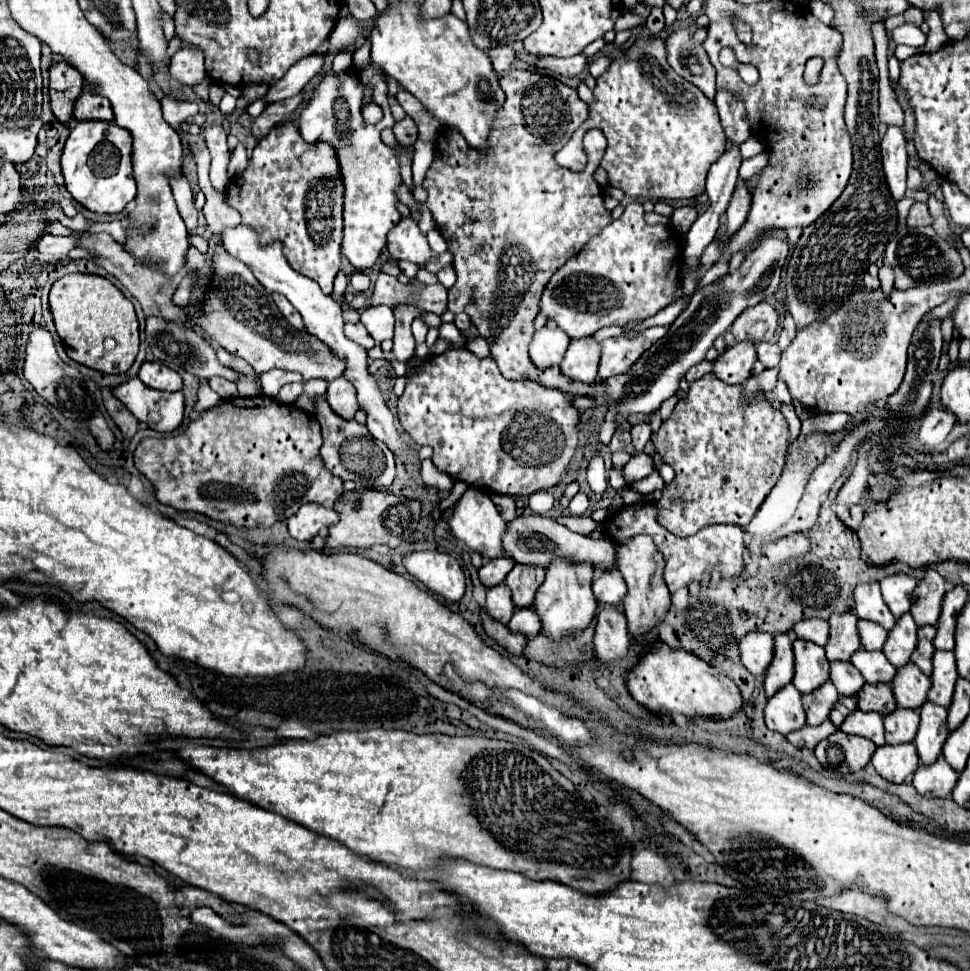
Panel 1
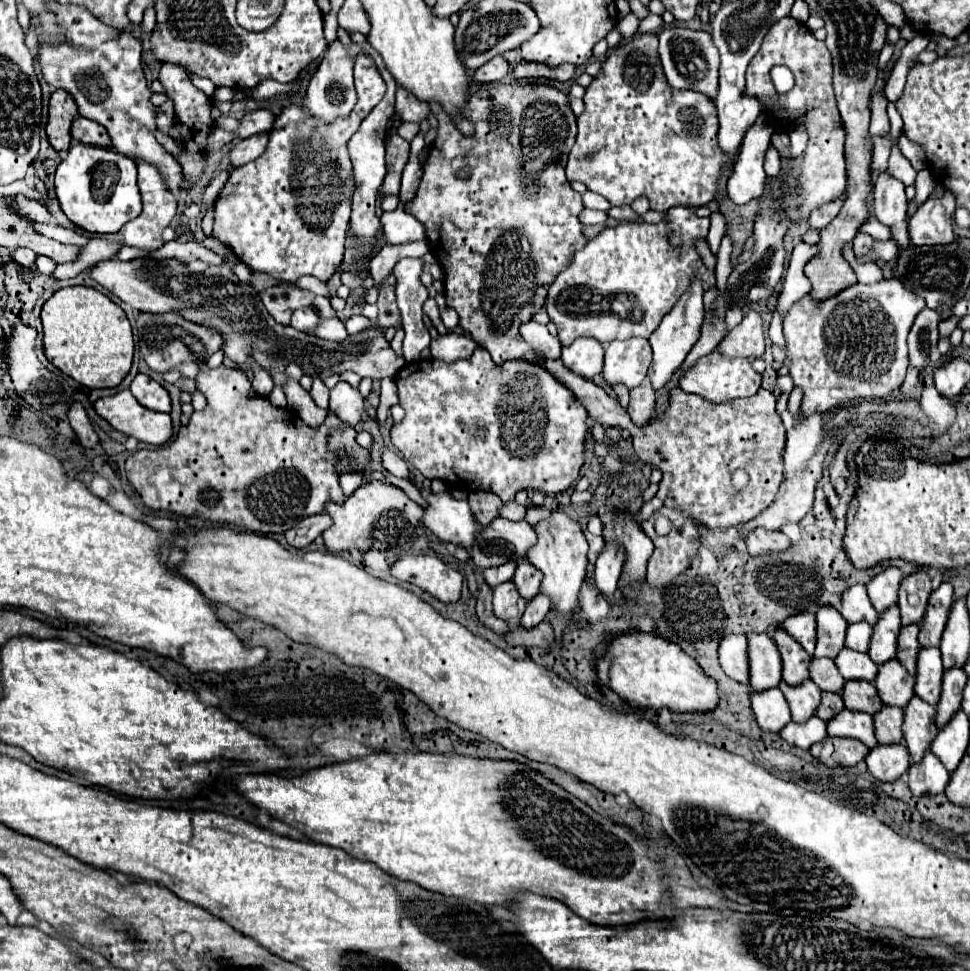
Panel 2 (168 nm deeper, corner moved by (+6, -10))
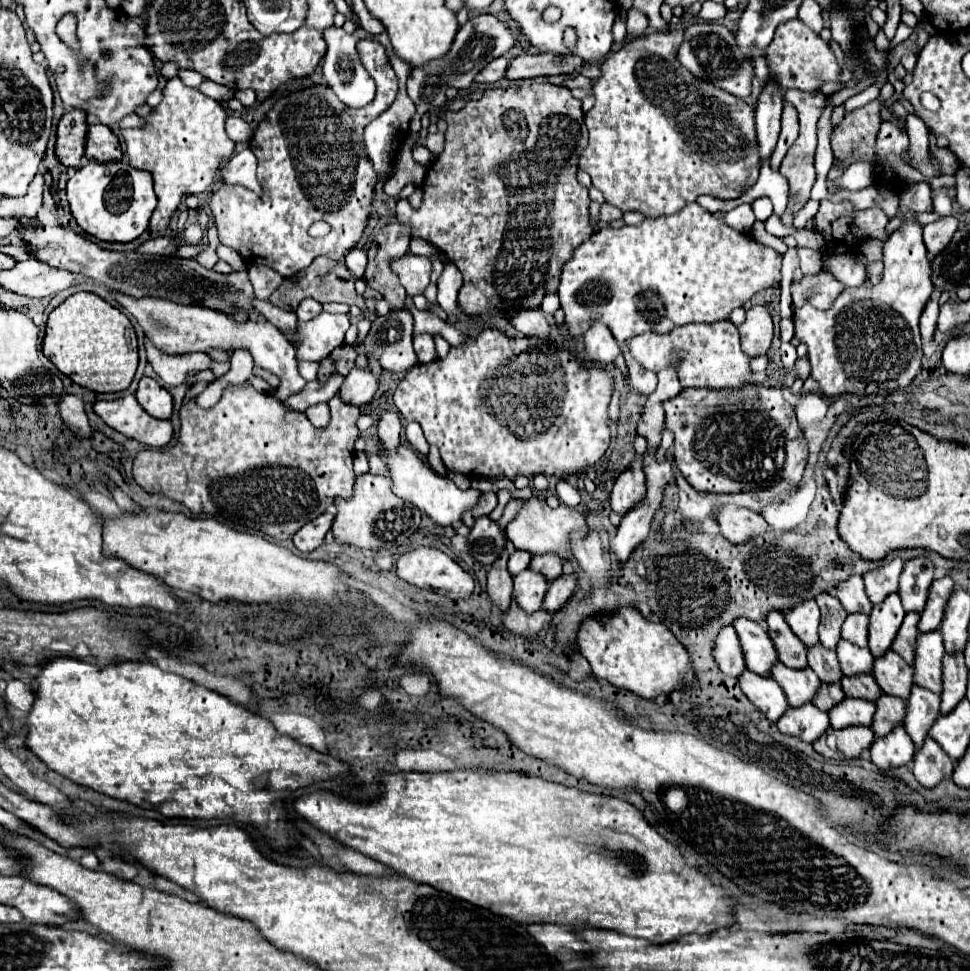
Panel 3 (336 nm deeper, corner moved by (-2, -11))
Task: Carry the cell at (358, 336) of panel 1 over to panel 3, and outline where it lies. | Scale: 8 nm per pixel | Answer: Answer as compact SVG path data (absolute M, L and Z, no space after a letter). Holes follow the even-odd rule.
M322 312L318 318L308 322L298 322L298 360L320 362L334 350L334 346L344 344L344 334L350 328L348 314L328 314Z

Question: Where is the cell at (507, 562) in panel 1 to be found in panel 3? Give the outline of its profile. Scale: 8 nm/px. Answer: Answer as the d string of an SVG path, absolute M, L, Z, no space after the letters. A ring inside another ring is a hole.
M514 550L514 554L510 556L510 560L508 560L508 572L512 574L512 576L516 576L516 574L520 574L522 570L526 570L528 568L528 564L530 564L530 554L526 554L524 550Z

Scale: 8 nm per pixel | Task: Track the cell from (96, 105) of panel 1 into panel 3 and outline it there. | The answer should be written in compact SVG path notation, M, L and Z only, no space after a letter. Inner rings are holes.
M94 124L88 128L86 134L86 158L94 158L96 162L112 162L122 158L120 142L116 134L104 126L104 124Z

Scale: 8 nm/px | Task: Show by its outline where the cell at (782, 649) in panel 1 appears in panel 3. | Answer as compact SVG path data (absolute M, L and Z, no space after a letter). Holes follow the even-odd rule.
M738 618L734 622L734 628L740 636L746 668L758 676L768 678L778 662L778 654L766 628L758 622L750 622L748 618Z

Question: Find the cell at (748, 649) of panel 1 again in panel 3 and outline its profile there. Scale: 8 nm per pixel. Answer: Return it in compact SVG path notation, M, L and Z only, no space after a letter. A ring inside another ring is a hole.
M726 626L718 634L716 646L714 646L714 658L724 674L734 676L734 678L740 678L744 674L746 662L744 662L742 646L740 646L740 640L738 640L734 626Z

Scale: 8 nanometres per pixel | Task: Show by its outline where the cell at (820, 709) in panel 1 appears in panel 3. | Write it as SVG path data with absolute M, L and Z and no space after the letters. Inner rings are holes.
M778 662L772 670L772 678L782 686L782 690L786 692L786 698L788 698L788 704L792 708L800 708L808 702L814 700L818 688L820 688L820 682L818 682L818 676L810 670L810 668L804 668L804 670L790 670L788 666L782 666L782 662Z

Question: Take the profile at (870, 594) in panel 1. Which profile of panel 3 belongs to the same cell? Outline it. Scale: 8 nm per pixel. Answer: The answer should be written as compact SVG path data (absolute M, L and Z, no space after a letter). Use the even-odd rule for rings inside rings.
M852 576L846 582L842 582L838 586L838 600L842 602L844 610L854 614L854 612L862 612L862 614L870 614L872 612L872 602L866 596L864 590L864 582L862 576Z

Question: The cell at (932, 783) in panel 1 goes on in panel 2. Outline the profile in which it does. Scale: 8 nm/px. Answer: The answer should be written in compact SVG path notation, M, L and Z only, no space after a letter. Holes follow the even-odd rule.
M926 751L922 761L912 763L908 769L908 785L916 797L944 793L948 779L950 773L932 751Z

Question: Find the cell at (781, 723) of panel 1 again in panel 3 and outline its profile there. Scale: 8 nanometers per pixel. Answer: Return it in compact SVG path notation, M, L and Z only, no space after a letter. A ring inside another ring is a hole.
M746 670L746 674L742 674L742 678L740 678L740 686L742 686L742 692L748 696L748 700L770 722L778 722L782 718L782 714L788 710L786 694L778 686L778 682L774 682L772 678L762 678L762 676Z

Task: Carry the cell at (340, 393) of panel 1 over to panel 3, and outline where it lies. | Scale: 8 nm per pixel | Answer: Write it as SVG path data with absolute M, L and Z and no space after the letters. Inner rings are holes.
M354 368L344 378L344 384L340 388L340 398L346 404L362 408L362 406L370 404L370 400L376 394L376 388L378 388L378 382L372 376L370 368L364 368L364 370L362 368Z

